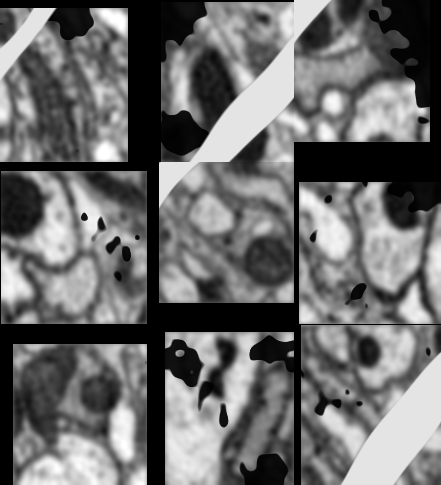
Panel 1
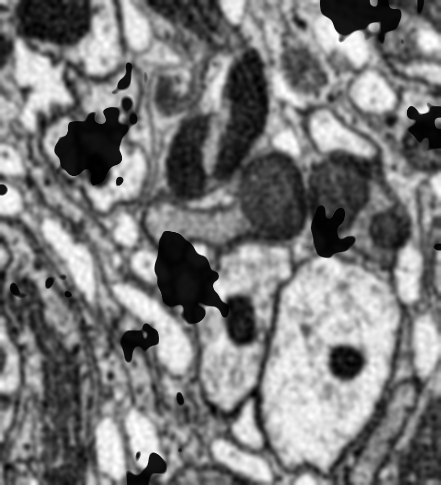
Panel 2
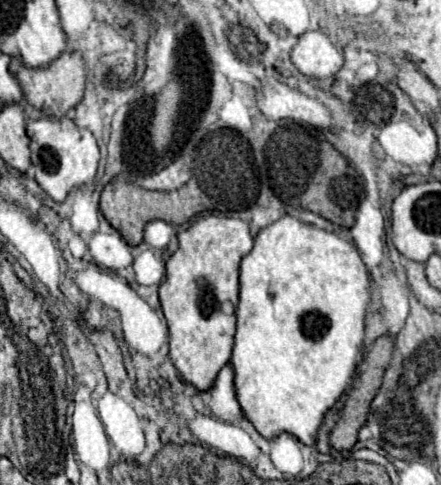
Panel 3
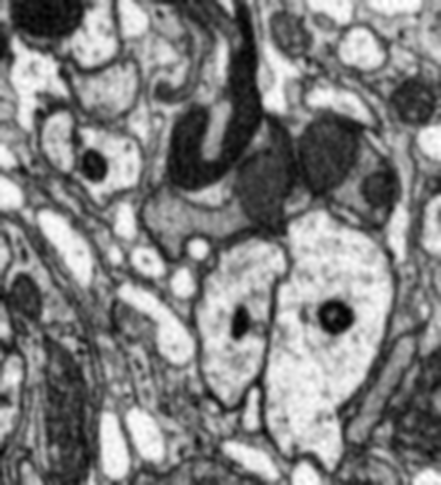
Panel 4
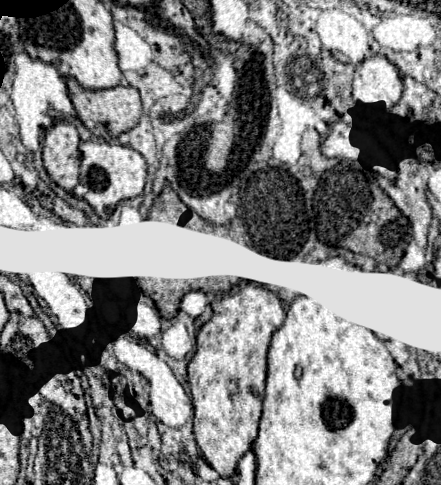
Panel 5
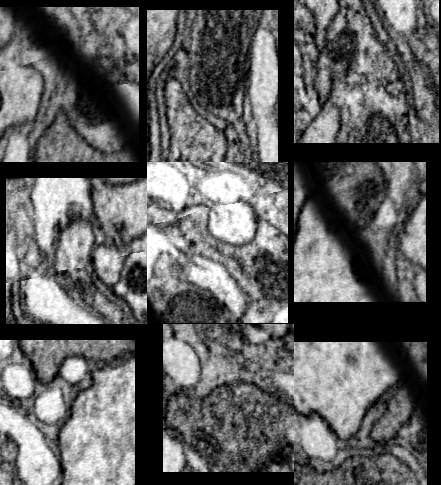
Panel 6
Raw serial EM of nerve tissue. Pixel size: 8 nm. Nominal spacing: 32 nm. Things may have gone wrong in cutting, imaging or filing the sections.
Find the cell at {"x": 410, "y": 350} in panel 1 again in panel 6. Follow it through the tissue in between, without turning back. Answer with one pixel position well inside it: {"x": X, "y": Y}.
{"x": 9, "y": 94}

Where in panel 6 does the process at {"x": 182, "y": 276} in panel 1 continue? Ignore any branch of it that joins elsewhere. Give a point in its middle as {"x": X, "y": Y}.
{"x": 211, "y": 275}

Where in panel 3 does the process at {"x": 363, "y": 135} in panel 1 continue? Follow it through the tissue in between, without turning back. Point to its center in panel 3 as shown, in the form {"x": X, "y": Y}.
{"x": 202, "y": 279}

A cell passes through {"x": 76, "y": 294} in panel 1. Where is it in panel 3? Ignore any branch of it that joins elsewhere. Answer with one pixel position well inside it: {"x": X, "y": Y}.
{"x": 59, "y": 87}

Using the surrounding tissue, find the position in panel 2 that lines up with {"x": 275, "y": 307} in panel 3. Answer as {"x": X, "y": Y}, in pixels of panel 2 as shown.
{"x": 309, "y": 338}

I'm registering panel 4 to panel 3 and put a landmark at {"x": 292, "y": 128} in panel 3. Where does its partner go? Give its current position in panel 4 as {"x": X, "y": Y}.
{"x": 328, "y": 121}

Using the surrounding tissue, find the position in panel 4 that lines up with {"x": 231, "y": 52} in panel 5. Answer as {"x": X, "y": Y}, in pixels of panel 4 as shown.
{"x": 231, "y": 28}

